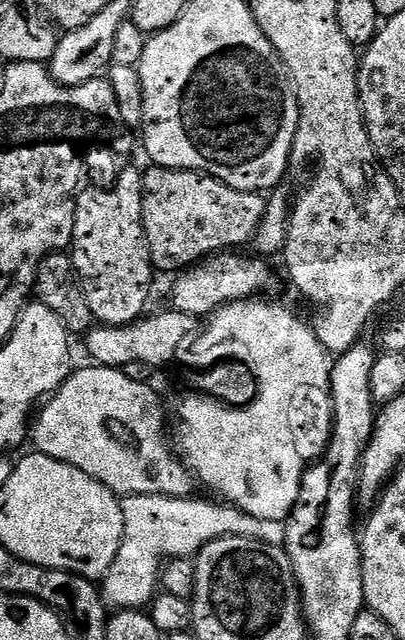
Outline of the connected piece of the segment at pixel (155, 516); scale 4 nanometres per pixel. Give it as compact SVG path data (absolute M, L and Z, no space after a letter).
M127 495L124 499L126 528L116 561L101 580L102 602L114 611L142 609L153 600L160 587L164 564L171 559L197 556L213 539L243 535L273 547L285 548L286 524L283 521L264 523L218 501L206 504L202 499L173 499L167 495Z

